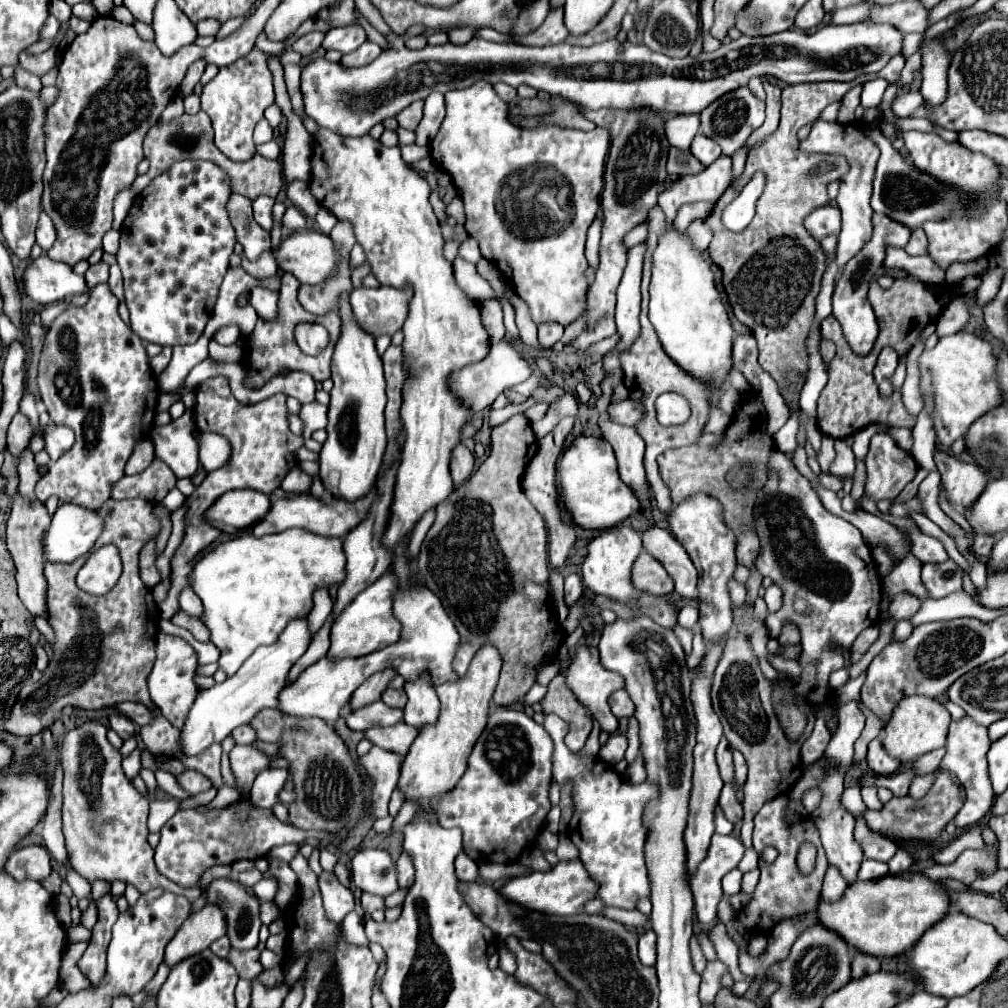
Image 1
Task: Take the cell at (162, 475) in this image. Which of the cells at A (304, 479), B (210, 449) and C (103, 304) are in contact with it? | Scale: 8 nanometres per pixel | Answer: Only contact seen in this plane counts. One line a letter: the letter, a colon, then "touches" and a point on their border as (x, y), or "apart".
A: apart
B: apart
C: touches (113, 485)

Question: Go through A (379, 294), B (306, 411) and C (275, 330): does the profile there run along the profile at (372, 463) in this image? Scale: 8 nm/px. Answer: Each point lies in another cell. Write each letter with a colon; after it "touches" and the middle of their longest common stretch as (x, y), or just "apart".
A: touches (362, 328)
B: touches (327, 417)
C: touches (334, 349)

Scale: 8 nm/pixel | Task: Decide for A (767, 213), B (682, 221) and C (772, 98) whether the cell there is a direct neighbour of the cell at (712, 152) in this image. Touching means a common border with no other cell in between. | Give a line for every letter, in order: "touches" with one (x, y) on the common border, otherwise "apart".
A: apart
B: apart
C: apart

